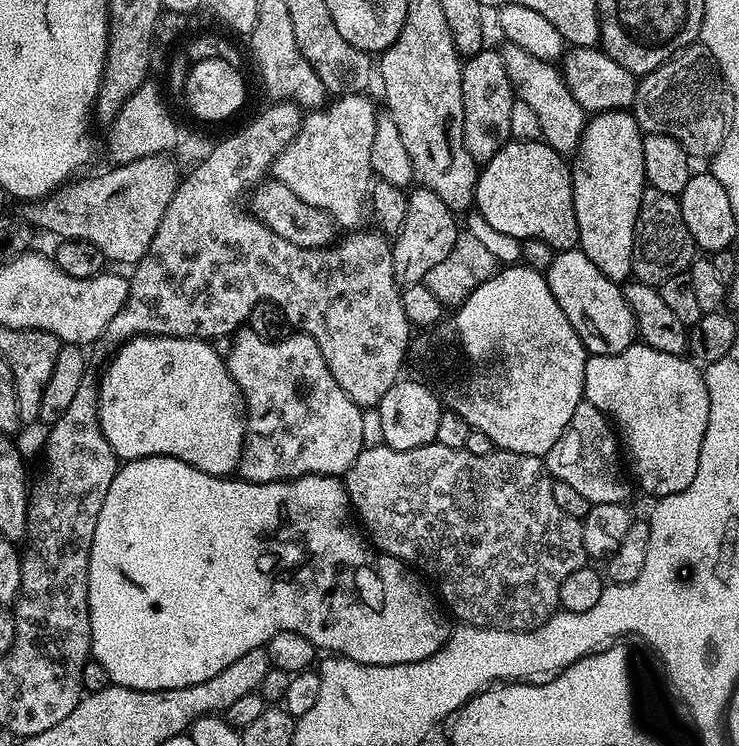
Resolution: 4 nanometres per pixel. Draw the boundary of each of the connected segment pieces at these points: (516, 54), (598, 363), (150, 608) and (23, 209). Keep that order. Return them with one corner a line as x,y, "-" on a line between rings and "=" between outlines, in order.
505,43
503,47
499,49
499,54
506,64
506,74
512,83
515,99
527,102
534,109
534,115
542,125
544,143
561,154
575,153
580,146
580,135
584,132
586,113
581,104
574,102
574,94
570,94
561,69
555,63
534,58
534,54
522,50
522,46
517,44
=
634,342
618,354
589,355
584,399
598,406
618,429
623,451
632,459
631,475
652,498
678,494
694,482
710,418
710,398
704,373
691,359
662,354
643,342
=
169,456
129,460
117,467
114,482
110,482
110,490
106,490
106,502
102,502
102,511
98,513
98,526
94,526
88,563
92,656
106,670
113,685
147,692
185,688
206,682
206,678
214,678
214,674
226,670
230,662
238,662
242,654
265,647
270,638
279,632
297,632
316,645
317,649
324,651
325,648
325,653
363,664
413,664
419,660
429,660
449,638
449,617
438,603
433,589
429,585
428,589
412,571
404,561
396,560
369,543
365,533
354,523
354,512
348,503
343,479
335,476
300,476
297,480
252,484
239,478
211,476
=
167,155
147,156
132,160
129,164
117,164
109,167
109,172
100,172
97,176
88,176
85,180
69,179
60,187
53,189
39,199
32,199
19,205
19,219
31,224
33,229
49,232
60,240
89,240
102,250
105,261
117,260
120,264
134,266
148,253
150,242
158,230
158,222
162,222
162,214
166,214
166,206
176,192
178,175
176,168
168,161

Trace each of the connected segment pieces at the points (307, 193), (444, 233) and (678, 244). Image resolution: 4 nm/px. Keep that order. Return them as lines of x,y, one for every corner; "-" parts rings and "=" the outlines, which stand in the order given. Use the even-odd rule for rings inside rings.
367,95
341,96
333,99
323,110
312,110
303,117
300,131
294,139
273,161
271,171
275,179
281,180
302,202
310,202
310,206
318,206
318,210
328,213
333,224
341,229
352,228
360,220
360,215
366,212
366,197
370,192
370,185
374,180
374,173
370,166
370,145
374,142
374,126
378,109
368,101
=
416,186
408,192
406,206
406,222
402,222
402,230
391,241
392,261
394,262
394,278
397,285
418,284
423,282
426,274
438,266
454,250
458,229
457,217
429,188
=
645,187
634,230
632,276
644,284
659,286
666,282
666,278
687,272
697,256
698,249
692,241
690,230
686,230
686,222
682,222
679,199
670,194
662,194
662,190

